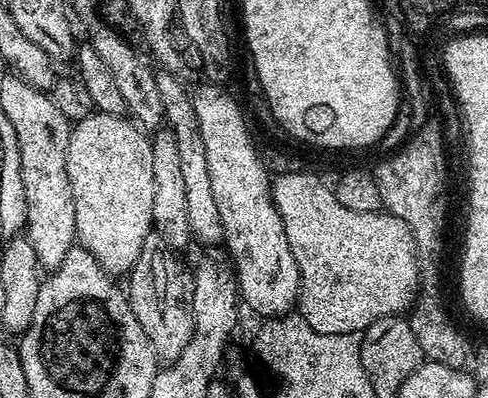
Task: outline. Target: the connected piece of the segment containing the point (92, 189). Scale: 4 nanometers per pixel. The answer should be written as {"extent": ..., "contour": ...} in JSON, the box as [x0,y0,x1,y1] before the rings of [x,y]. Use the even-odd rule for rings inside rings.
{"extent":[67,112,153,276],"contour":[[[96,112],[74,123],[69,140],[67,167],[77,204],[75,233],[83,249],[88,250],[112,276],[130,275],[145,240],[153,232],[153,148],[152,139],[142,133],[146,134],[130,117]]]}

